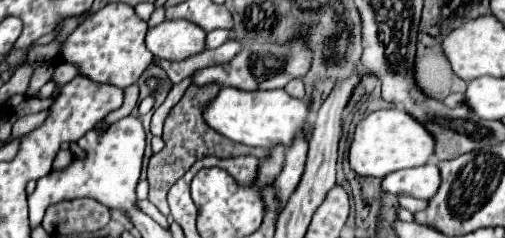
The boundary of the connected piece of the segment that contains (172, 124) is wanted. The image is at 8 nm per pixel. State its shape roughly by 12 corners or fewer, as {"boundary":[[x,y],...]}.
{"boundary":[[216,83],[190,85],[148,163],[148,201],[168,215],[168,189],[202,157],[266,157],[202,121]]}

